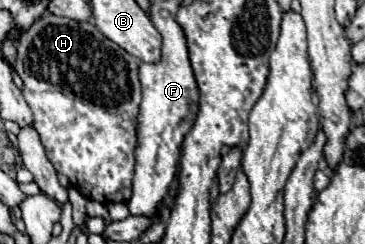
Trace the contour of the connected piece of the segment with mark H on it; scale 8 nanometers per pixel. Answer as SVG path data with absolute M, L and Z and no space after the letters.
M44 16L20 36L16 74L24 82L24 98L34 114L34 128L48 154L52 150L52 166L64 174L70 184L86 198L100 204L128 202L132 196L132 150L136 148L136 110L142 90L136 74L138 58L106 38L94 24L76 22L62 16Z

